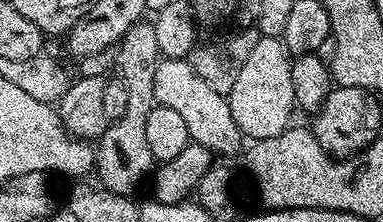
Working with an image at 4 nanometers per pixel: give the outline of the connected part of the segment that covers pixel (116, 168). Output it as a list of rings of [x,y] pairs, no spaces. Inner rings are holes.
[[[143,19],[132,26],[117,46],[118,69],[124,87],[128,87],[128,107],[120,119],[109,122],[101,137],[97,138],[98,158],[94,165],[98,168],[97,180],[101,188],[113,193],[134,195],[138,184],[151,176],[156,162],[152,150],[148,148],[148,138],[144,136],[148,111],[156,104],[152,86],[156,83],[156,67],[160,54],[156,47],[156,31],[149,20]]]

